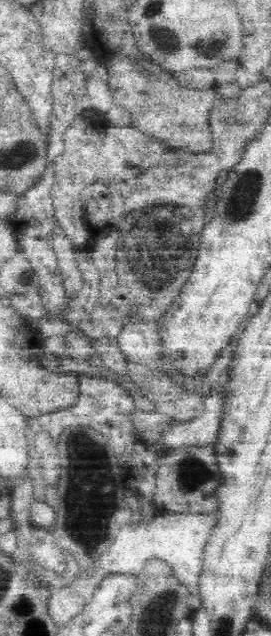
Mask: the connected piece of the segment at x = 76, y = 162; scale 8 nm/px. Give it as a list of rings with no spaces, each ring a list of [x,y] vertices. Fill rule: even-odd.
[[[82,112],[67,127],[62,137],[65,141],[65,153],[53,160],[55,183],[50,200],[53,201],[55,219],[63,227],[73,247],[88,244],[87,224],[79,218],[73,218],[82,210],[81,192],[86,185],[101,180],[103,183],[125,182],[132,186],[146,170],[183,170],[186,173],[194,166],[194,163],[187,165],[187,157],[193,155],[185,147],[173,147],[153,135],[149,141],[145,141],[147,133],[137,131],[137,127],[129,127],[129,137],[125,137],[125,127],[110,125],[103,119],[89,118]]]

